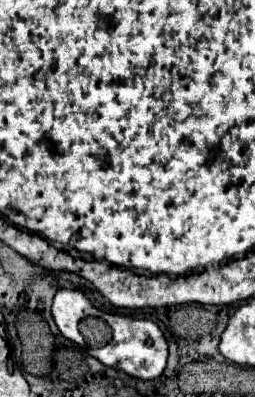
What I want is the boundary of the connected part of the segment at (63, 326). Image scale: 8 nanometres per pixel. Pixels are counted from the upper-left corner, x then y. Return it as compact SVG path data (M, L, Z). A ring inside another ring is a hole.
M60 288L54 296L52 304L52 316L68 340L76 342L80 348L84 348L90 356L98 358L102 364L124 370L130 376L142 378L142 380L154 380L158 378L166 368L168 358L168 342L152 320L134 320L130 316L120 314L108 314L92 306L88 296L78 288Z

